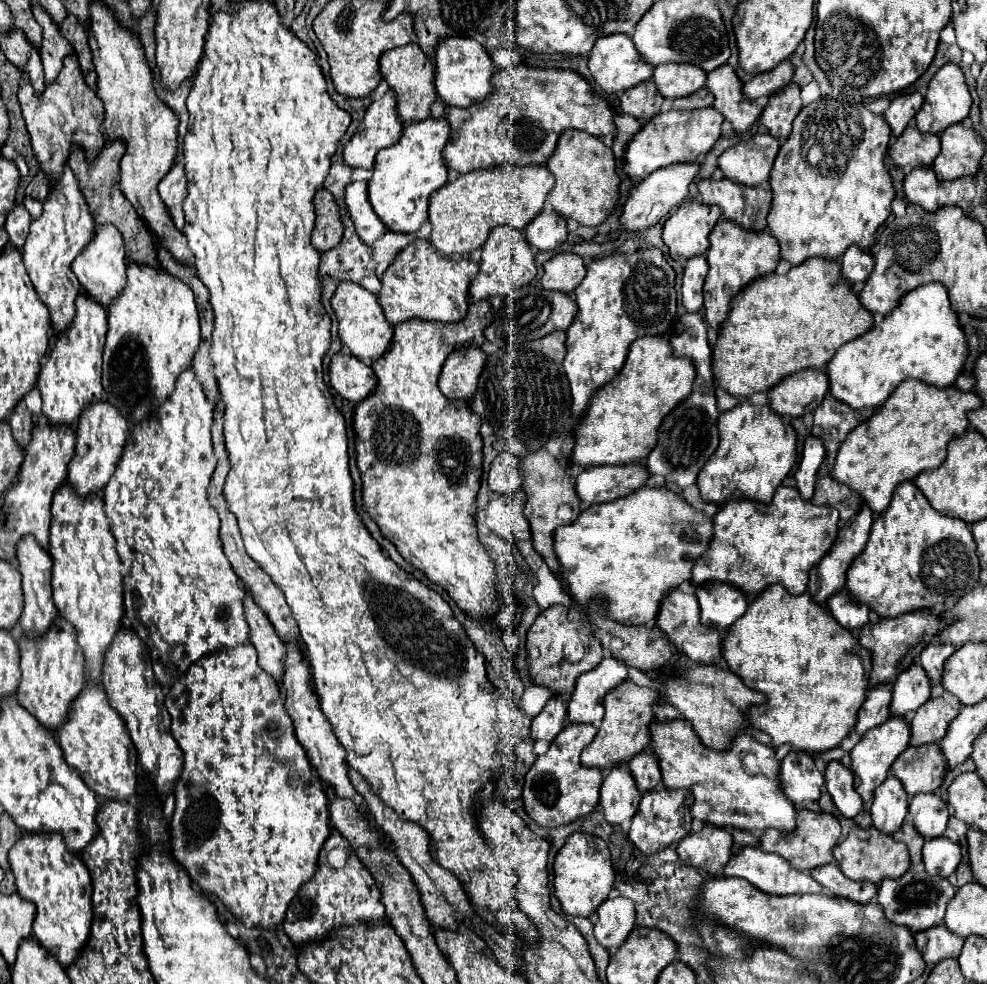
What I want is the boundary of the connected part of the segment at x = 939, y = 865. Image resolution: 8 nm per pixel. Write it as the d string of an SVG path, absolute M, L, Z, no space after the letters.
M947 837L929 839L923 845L923 863L927 873L949 877L961 863L961 847Z

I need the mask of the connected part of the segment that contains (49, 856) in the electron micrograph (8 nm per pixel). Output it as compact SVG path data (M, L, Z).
M27 833L27 835L23 835L17 841L17 845L13 845L9 851L9 865L15 873L15 885L17 885L19 895L23 899L35 903L35 907L37 907L37 915L33 921L35 939L49 953L53 953L63 967L67 967L69 961L73 961L73 955L77 955L77 949L81 949L81 945L85 945L85 941L89 939L89 929L91 929L91 919L93 919L89 869L85 867L83 859L77 853L69 851L61 833Z

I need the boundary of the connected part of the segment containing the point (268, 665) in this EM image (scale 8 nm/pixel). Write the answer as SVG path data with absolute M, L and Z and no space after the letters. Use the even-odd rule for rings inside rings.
M245 587L245 619L249 623L249 641L257 649L259 665L271 673L277 683L281 683L283 677L283 657L285 657L285 643L279 639L277 631L265 617L265 613L259 609L259 605L253 601L249 589Z

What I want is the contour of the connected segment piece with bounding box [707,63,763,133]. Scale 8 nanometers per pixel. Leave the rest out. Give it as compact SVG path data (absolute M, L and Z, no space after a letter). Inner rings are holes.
M727 63L707 75L707 89L715 95L713 107L725 115L737 133L747 131L763 111L755 101L745 97L743 81Z

